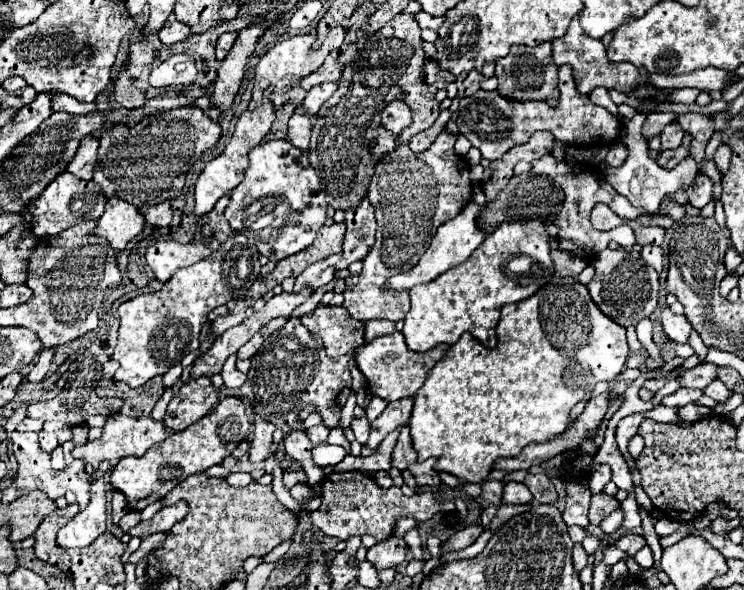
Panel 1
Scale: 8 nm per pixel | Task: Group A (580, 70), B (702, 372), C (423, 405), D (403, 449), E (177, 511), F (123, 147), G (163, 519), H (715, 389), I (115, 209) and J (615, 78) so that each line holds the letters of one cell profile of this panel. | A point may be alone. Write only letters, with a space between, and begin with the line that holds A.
A J
B
C
D
E G
F
H
I

